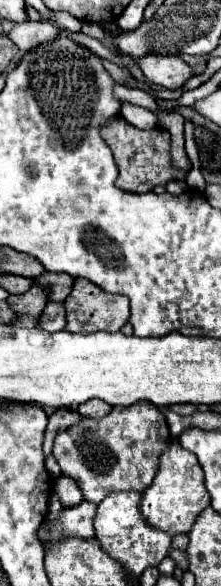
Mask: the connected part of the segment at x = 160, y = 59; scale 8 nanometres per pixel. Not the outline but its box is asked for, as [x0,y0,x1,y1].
[140,54,194,90]

